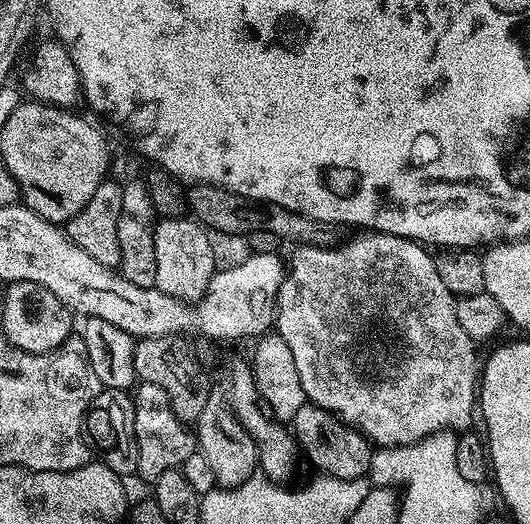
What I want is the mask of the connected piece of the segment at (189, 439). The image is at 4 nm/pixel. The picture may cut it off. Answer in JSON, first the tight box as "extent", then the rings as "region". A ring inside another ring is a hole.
{"extent":[133,383,196,482],"region":[[[139,383],[133,389],[134,401],[134,437],[136,438],[137,479],[153,482],[173,468],[181,469],[184,458],[190,457],[196,450],[196,436],[187,425],[181,424],[170,405],[168,394],[160,386]]]}

